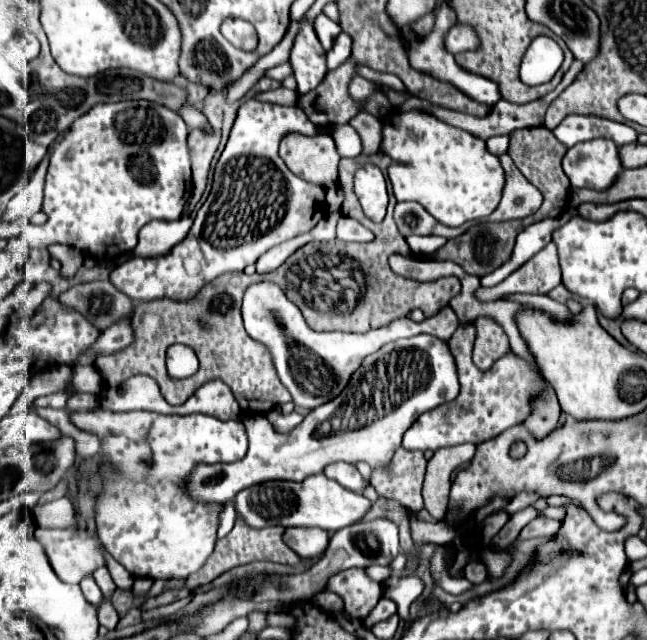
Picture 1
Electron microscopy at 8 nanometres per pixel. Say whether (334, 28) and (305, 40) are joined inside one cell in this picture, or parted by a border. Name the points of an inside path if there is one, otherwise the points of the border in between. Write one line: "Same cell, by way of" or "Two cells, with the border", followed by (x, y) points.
Two cells, with the border (314, 22), (317, 38), (319, 38), (320, 43), (323, 45), (323, 48), (326, 51)

